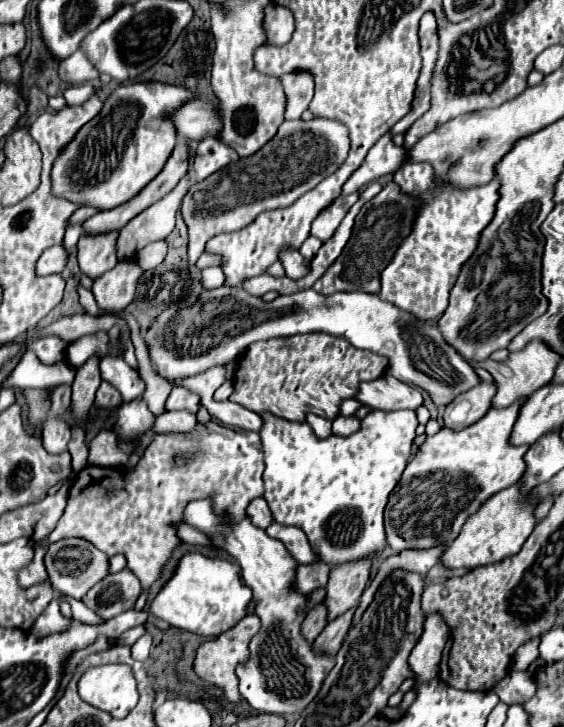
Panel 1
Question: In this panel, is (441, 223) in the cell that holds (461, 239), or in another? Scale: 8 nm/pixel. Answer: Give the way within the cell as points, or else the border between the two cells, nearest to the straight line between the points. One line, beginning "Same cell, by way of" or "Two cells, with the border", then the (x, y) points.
Same cell, by way of (446, 240)

